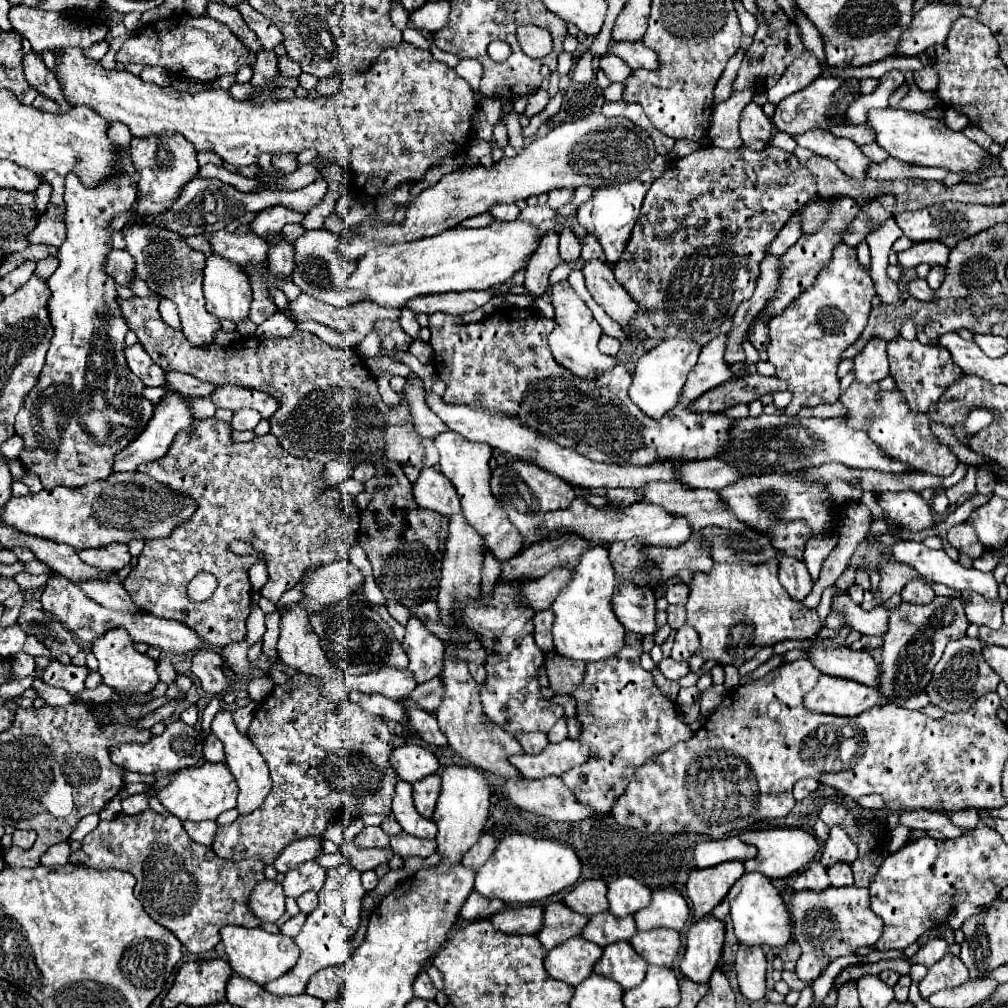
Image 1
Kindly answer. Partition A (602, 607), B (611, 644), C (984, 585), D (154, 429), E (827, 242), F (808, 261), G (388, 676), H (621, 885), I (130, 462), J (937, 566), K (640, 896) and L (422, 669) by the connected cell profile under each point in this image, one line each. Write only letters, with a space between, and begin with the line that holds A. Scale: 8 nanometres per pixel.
A B
C J
D I
E F
G
H K
L

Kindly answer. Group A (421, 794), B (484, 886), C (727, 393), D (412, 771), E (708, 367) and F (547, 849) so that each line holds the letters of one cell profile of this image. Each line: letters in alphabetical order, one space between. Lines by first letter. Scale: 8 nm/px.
A
B F
C
D
E

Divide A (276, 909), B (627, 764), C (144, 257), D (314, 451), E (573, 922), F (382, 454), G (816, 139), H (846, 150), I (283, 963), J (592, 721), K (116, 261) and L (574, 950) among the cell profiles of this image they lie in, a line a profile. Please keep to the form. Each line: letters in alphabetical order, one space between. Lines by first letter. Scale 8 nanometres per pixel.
A
B J
C
D F
E
G H
I
K
L

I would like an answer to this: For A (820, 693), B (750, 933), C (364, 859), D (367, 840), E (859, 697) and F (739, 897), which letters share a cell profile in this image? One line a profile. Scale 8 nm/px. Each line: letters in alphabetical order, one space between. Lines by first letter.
A E
B F
C
D

